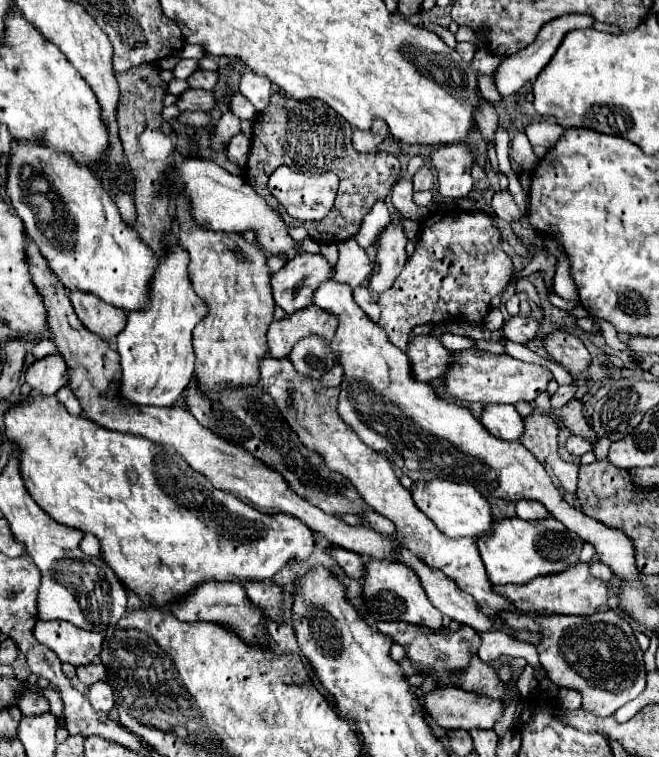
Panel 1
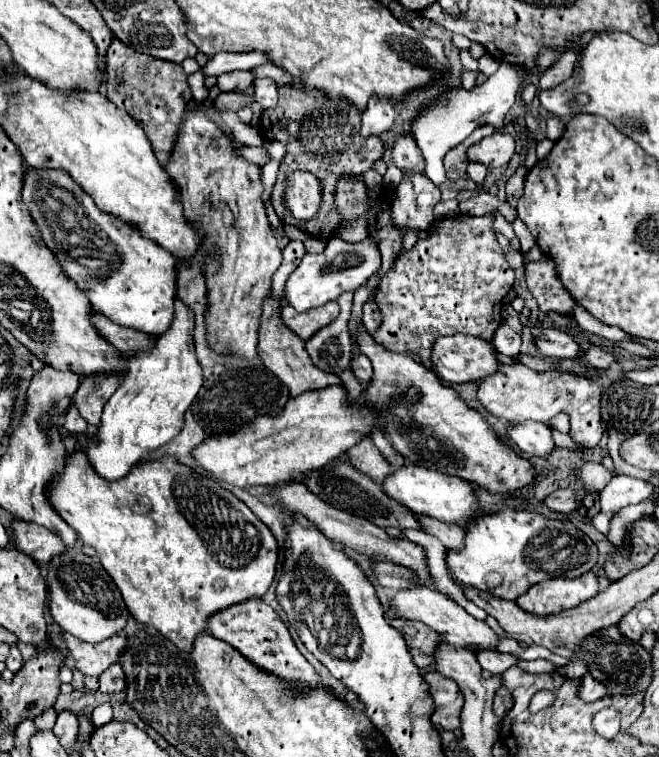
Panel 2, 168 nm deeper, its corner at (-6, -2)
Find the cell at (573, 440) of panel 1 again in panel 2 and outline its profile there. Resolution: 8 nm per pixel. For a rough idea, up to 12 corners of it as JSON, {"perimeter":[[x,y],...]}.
{"perimeter":[[500,365],[478,401],[506,423],[570,415],[572,439],[604,435],[586,377]]}

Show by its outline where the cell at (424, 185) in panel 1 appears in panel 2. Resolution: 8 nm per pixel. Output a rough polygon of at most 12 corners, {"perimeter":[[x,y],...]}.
{"perimeter":[[412,135],[392,145],[396,167],[424,173]]}

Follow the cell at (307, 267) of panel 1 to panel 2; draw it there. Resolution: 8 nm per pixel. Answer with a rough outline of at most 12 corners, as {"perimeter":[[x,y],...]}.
{"perimeter":[[334,235],[284,289],[296,311],[336,301],[380,269],[378,247]]}

